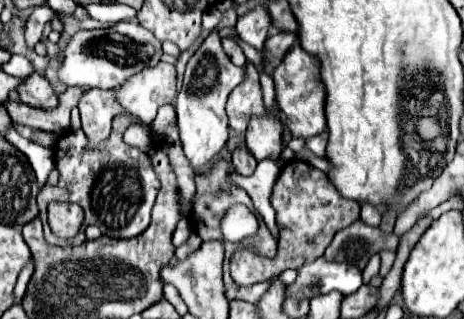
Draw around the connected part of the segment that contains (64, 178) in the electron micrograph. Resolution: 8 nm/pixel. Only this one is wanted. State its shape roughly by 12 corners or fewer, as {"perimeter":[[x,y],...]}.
{"perimeter":[[120,113],[106,149],[82,129],[54,145],[52,199],[78,203],[116,239],[150,225],[160,181],[148,153],[124,143]]}

